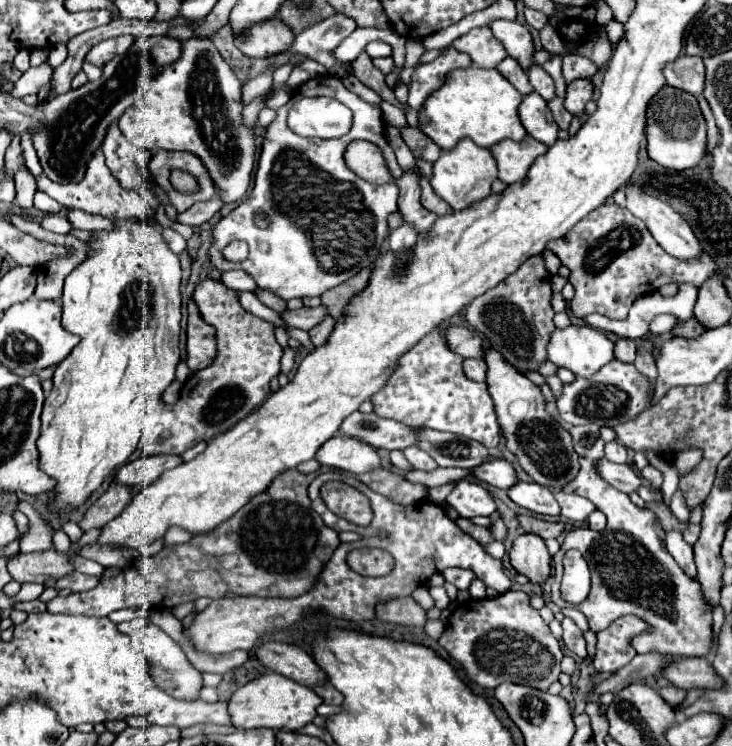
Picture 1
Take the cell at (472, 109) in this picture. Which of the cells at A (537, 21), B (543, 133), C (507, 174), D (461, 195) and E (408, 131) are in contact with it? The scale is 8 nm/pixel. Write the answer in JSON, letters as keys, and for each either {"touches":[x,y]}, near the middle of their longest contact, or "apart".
{"A":"apart","B":{"touches":[519,117]},"C":{"touches":[508,138]},"D":{"touches":[470,139]},"E":{"touches":[430,139]}}

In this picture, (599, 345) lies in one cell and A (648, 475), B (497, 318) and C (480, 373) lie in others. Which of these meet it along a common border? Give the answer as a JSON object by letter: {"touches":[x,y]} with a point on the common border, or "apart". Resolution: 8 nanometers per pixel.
{"A":"apart","B":{"touches":[547,344]},"C":"apart"}

